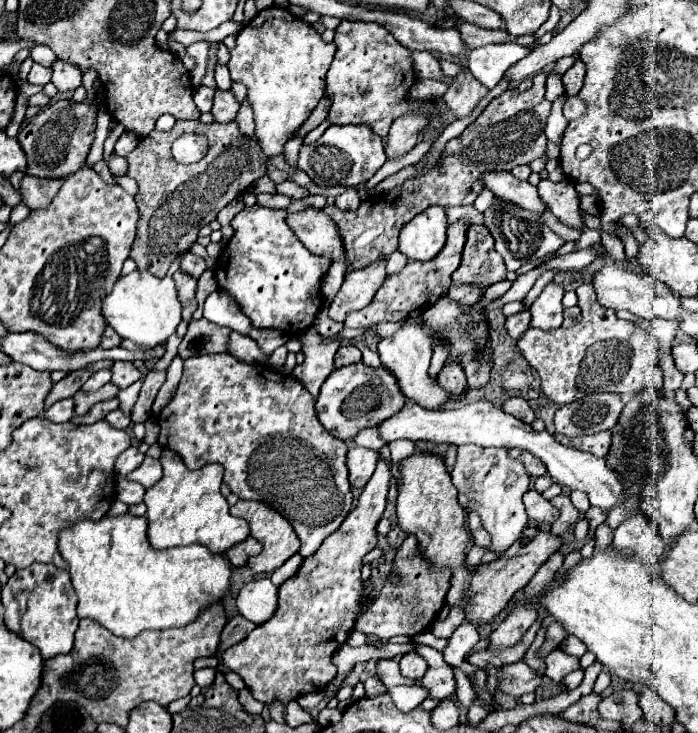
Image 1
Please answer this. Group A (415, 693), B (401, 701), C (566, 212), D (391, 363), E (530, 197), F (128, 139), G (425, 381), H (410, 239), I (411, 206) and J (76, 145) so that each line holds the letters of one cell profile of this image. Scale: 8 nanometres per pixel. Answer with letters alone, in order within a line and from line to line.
A B
C
D G
E
F
H
I
J

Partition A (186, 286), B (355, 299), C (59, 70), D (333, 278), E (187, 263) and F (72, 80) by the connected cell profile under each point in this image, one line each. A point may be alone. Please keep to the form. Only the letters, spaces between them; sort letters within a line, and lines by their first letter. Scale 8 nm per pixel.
A
B
C F
D
E

